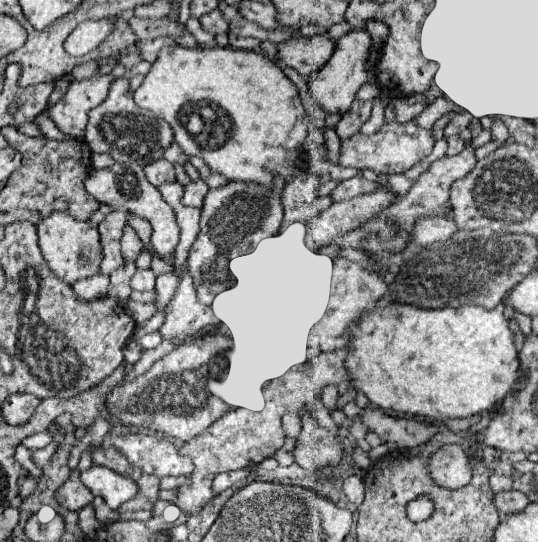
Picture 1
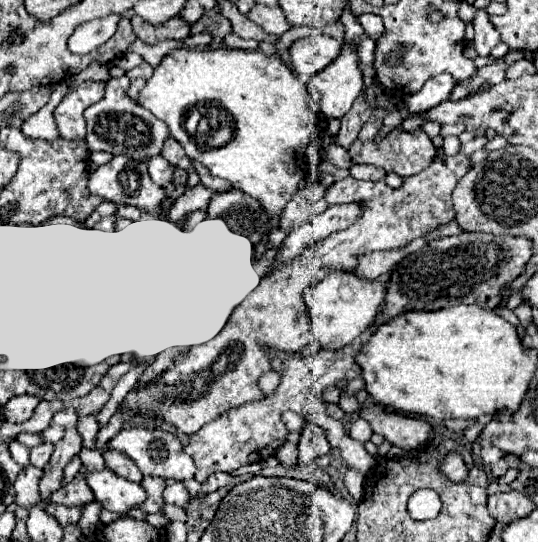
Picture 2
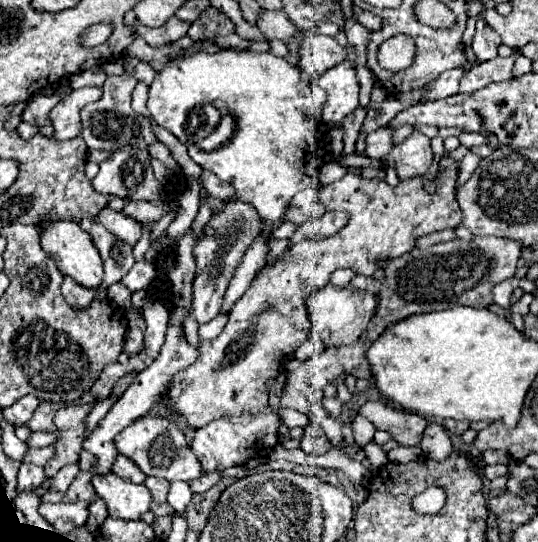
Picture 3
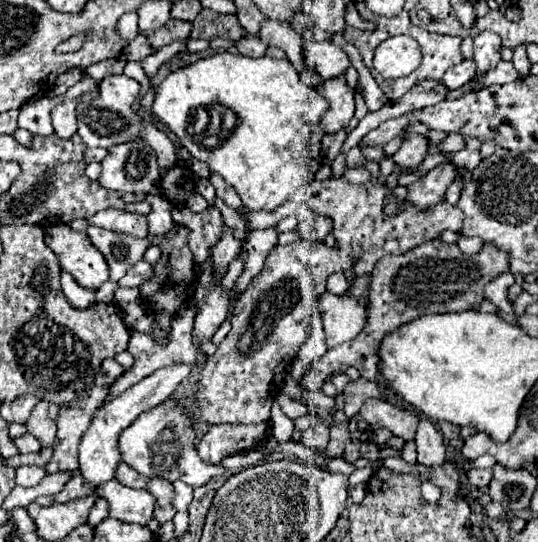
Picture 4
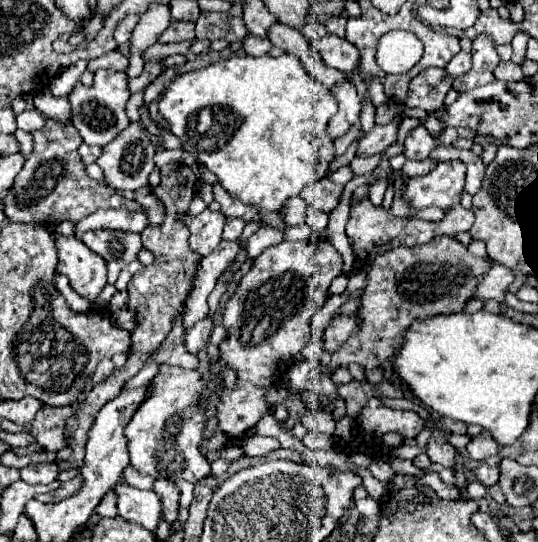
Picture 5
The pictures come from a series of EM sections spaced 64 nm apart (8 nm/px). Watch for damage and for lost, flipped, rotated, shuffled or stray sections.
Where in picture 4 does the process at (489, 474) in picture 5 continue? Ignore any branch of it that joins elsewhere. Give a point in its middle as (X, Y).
(478, 478)

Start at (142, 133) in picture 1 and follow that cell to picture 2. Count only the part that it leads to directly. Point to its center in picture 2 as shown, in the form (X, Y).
(116, 125)

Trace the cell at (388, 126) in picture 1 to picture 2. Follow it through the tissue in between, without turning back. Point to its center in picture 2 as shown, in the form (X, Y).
(407, 154)

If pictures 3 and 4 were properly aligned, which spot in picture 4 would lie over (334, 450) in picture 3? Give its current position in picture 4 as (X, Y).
(331, 446)

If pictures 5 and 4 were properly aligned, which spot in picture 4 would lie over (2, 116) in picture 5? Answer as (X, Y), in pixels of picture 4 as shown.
(3, 118)

